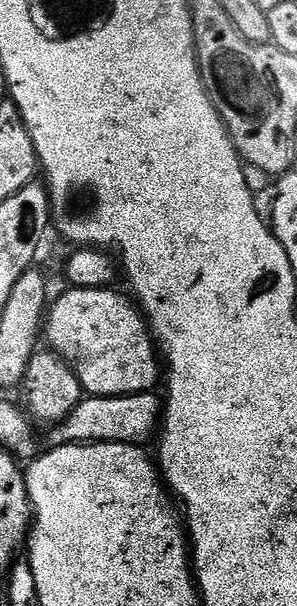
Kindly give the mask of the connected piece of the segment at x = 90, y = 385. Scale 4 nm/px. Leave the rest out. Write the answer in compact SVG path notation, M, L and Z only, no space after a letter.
M113 288L67 290L57 303L54 301L48 307L43 334L46 339L49 337L49 342L53 345L50 346L52 353L57 354L75 372L75 376L81 381L82 391L89 396L119 396L152 391L153 385L156 382L158 385L159 382L159 351L140 309L128 297L125 299L123 295L116 294Z

